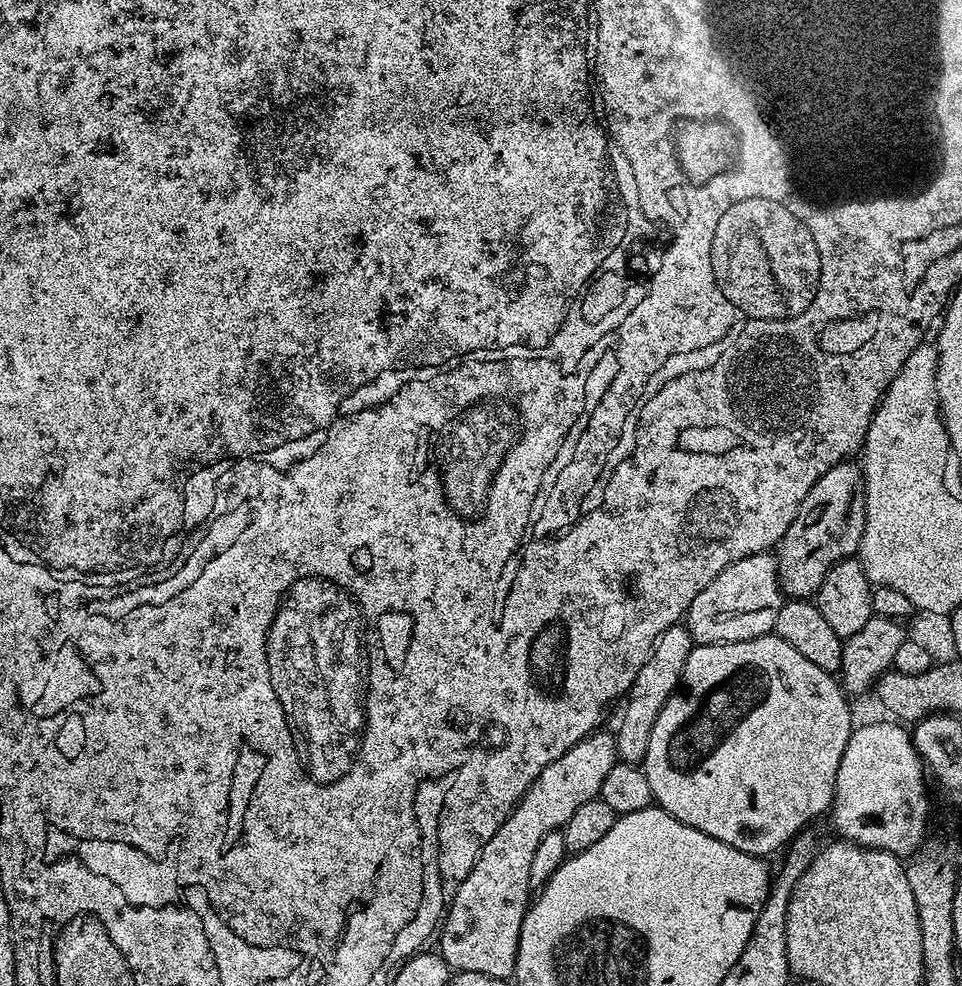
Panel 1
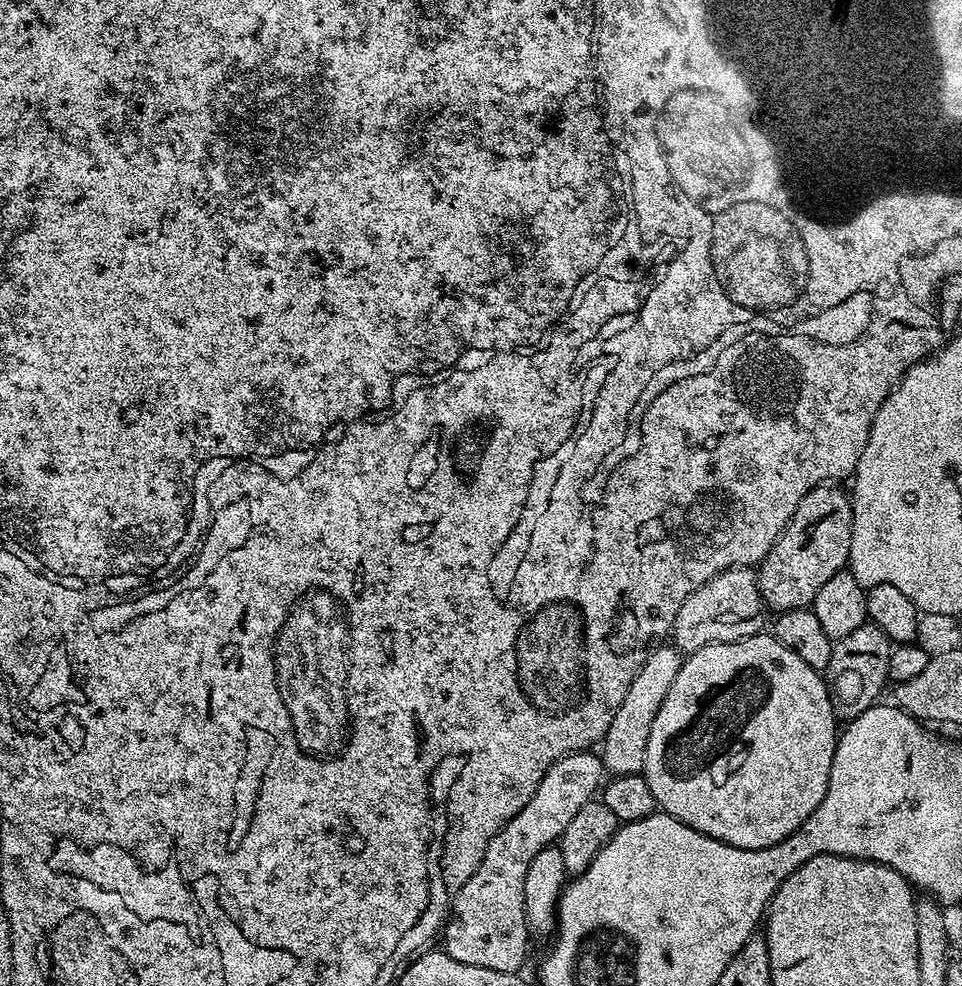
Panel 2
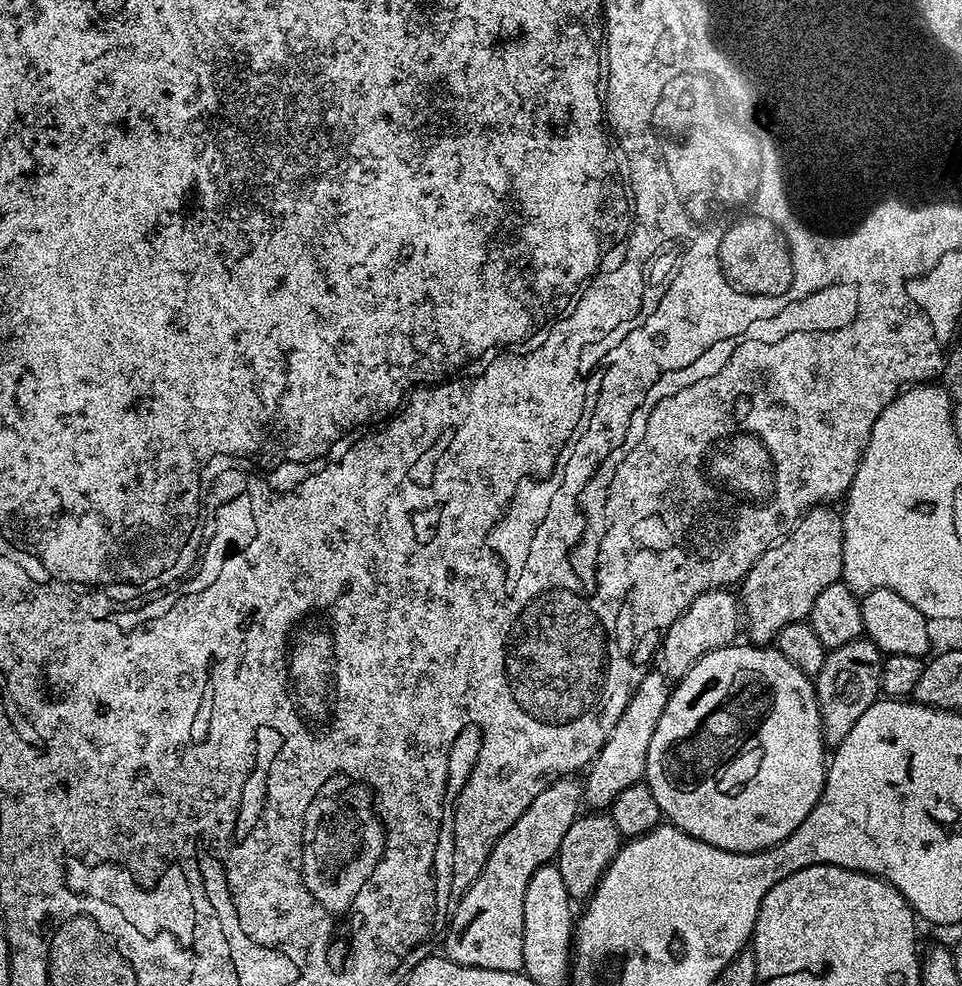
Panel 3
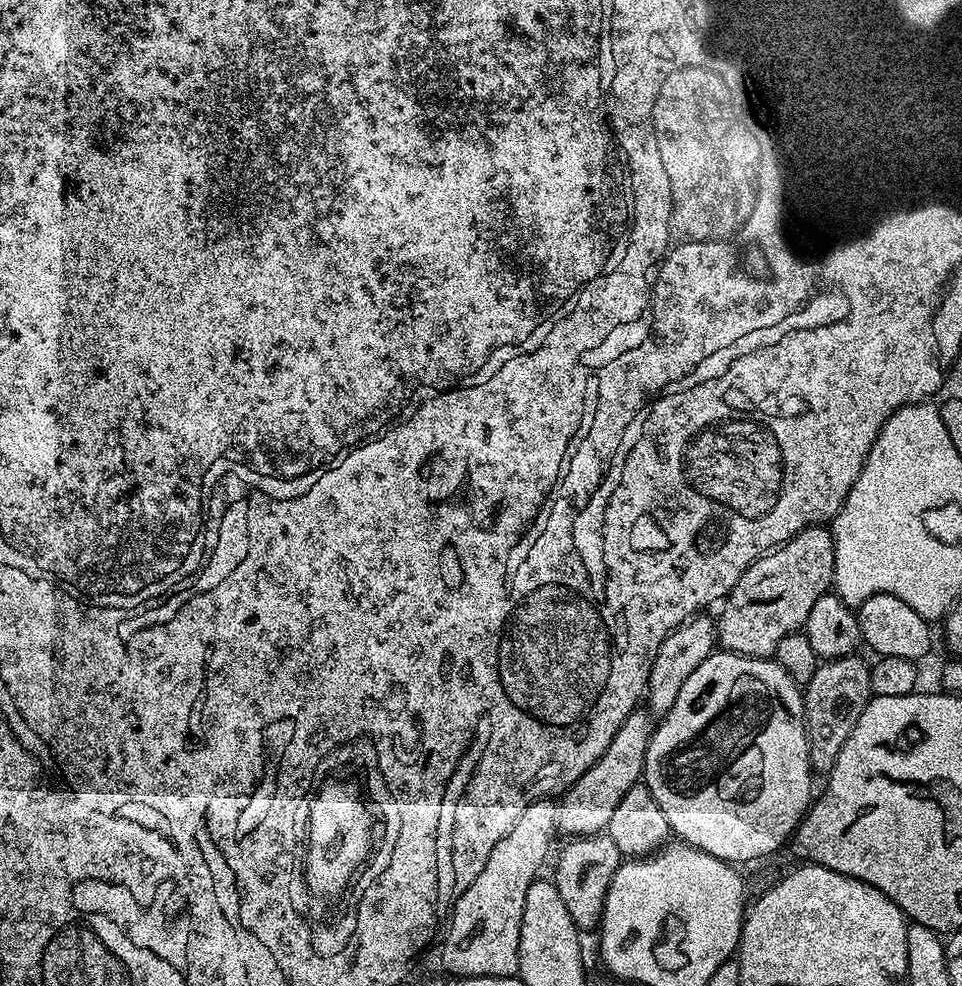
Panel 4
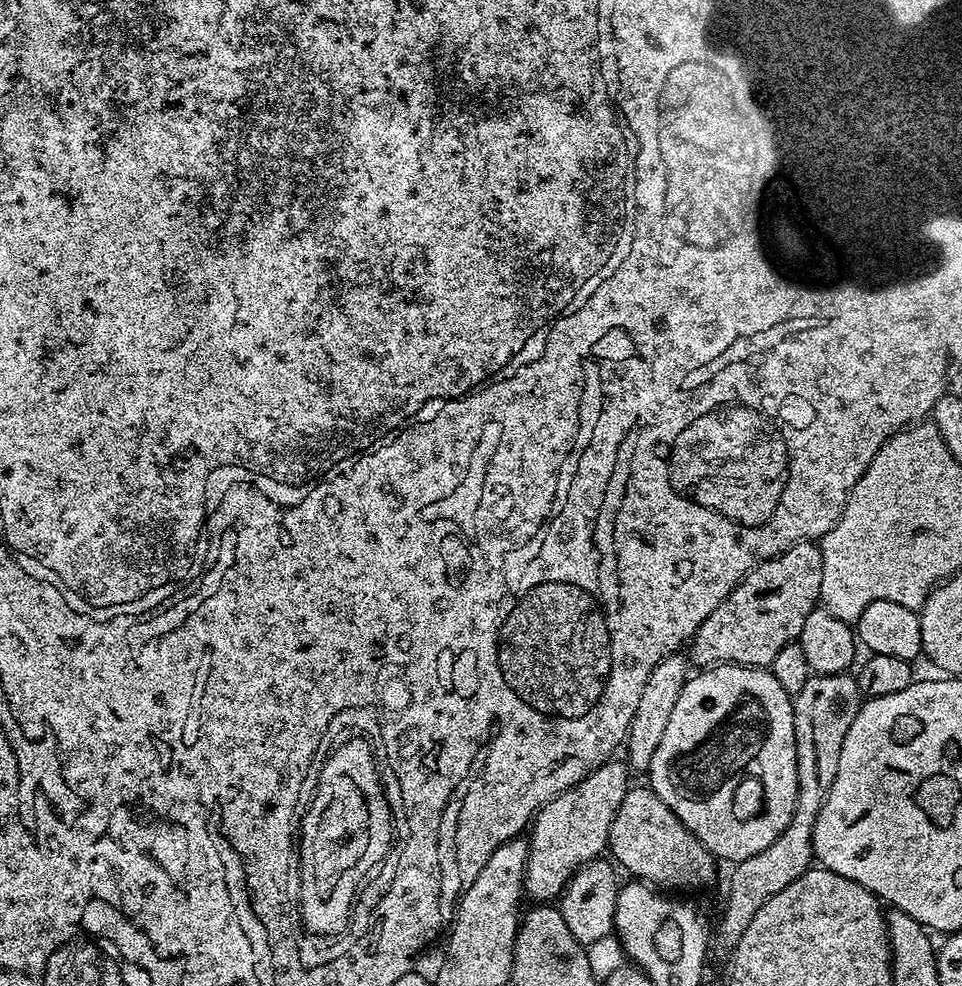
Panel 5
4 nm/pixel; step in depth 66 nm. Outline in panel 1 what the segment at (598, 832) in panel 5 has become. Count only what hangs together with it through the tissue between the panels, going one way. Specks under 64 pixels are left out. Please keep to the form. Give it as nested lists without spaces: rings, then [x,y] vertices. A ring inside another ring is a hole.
[[[683,623],[675,624],[665,630],[657,638],[650,658],[642,662],[642,670],[638,670],[638,678],[630,686],[623,701],[624,713],[620,716],[620,725],[614,728],[616,737],[616,755],[625,764],[639,765],[650,746],[650,730],[654,730],[654,722],[658,722],[658,714],[662,714],[662,706],[666,706],[669,698],[680,687],[680,681],[686,670],[686,662],[693,650],[692,636]]]

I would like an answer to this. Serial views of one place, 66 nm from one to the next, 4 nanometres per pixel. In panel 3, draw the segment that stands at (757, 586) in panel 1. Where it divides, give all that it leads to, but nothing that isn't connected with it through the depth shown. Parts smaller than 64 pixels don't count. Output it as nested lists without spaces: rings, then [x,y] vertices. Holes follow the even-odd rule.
[[[713,588],[710,592],[698,594],[698,598],[690,602],[688,609],[665,630],[658,649],[659,671],[669,681],[681,680],[703,656],[733,643],[737,639],[736,631],[739,628],[741,631],[742,605],[735,591]]]

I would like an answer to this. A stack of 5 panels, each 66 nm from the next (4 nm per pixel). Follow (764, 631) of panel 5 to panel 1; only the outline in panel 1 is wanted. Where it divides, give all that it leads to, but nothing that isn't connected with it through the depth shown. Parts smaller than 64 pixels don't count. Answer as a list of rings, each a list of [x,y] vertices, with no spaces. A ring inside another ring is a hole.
[[[845,462],[826,470],[802,498],[794,522],[778,545],[778,587],[788,598],[812,598],[822,578],[840,560],[855,557],[866,526],[864,474],[859,463]]]

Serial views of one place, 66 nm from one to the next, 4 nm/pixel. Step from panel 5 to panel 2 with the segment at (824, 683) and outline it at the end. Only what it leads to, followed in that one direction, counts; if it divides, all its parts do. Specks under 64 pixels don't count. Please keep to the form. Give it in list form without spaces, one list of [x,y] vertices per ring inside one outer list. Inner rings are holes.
[[[870,622],[833,643],[826,679],[832,708],[841,721],[856,720],[881,699],[880,691],[889,683],[888,667],[893,647],[888,636]]]

